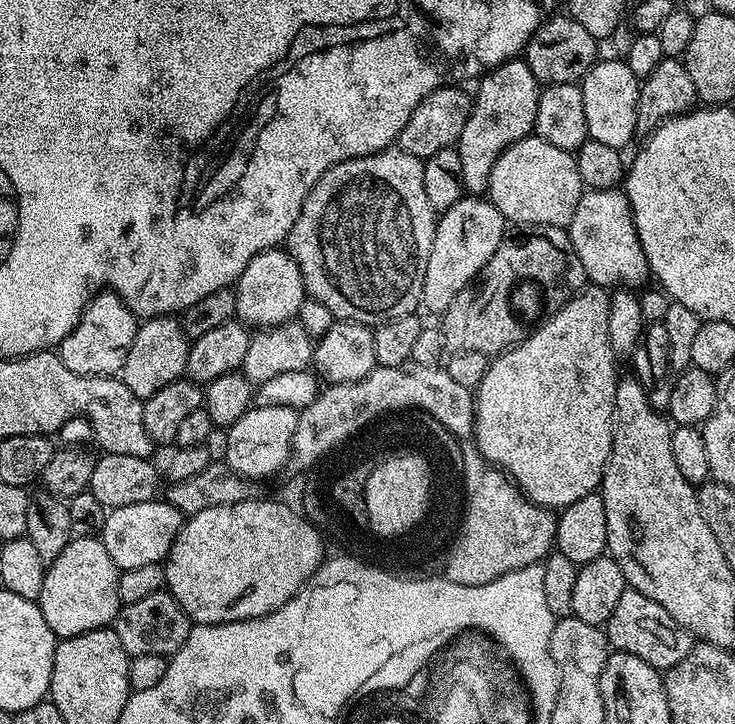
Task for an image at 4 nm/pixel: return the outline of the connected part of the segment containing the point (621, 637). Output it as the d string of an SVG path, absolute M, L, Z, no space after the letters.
M626 588L614 611L604 625L605 636L609 645L615 650L634 654L657 671L664 672L682 662L692 649L694 638L684 628L678 626L658 602L651 601L644 594Z

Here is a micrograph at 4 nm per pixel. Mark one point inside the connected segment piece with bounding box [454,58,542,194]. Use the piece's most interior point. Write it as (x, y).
(504, 110)

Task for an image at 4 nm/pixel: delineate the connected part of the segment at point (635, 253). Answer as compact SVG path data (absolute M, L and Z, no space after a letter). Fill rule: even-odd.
M619 187L583 192L578 210L574 210L574 218L566 231L578 254L578 262L582 262L585 277L595 287L615 290L621 286L636 286L632 284L649 279L646 254L642 250L642 242L638 242L632 207Z

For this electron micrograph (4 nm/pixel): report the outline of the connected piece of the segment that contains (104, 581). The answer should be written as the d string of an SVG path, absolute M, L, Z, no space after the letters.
M95 536L72 538L65 549L44 569L44 581L38 601L46 626L60 640L86 634L95 628L107 628L115 621L122 605L118 598L121 569L106 554L106 546Z

